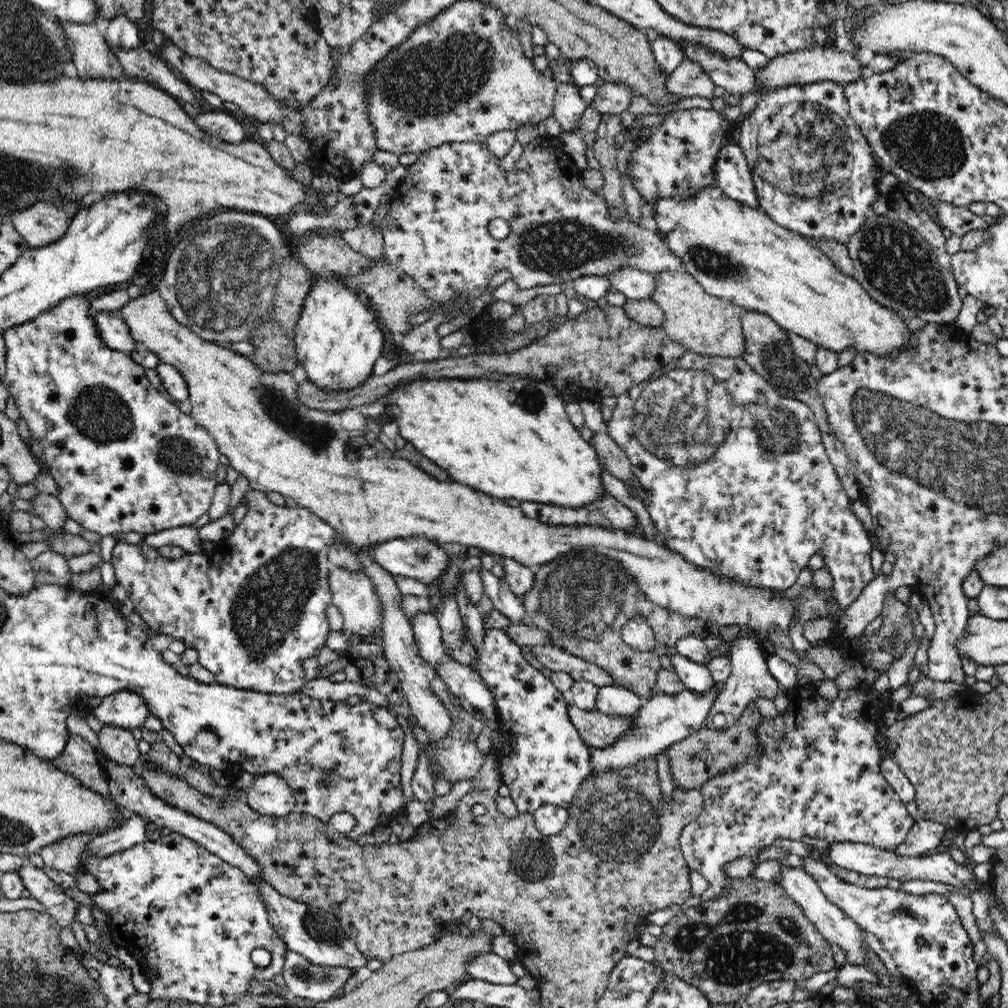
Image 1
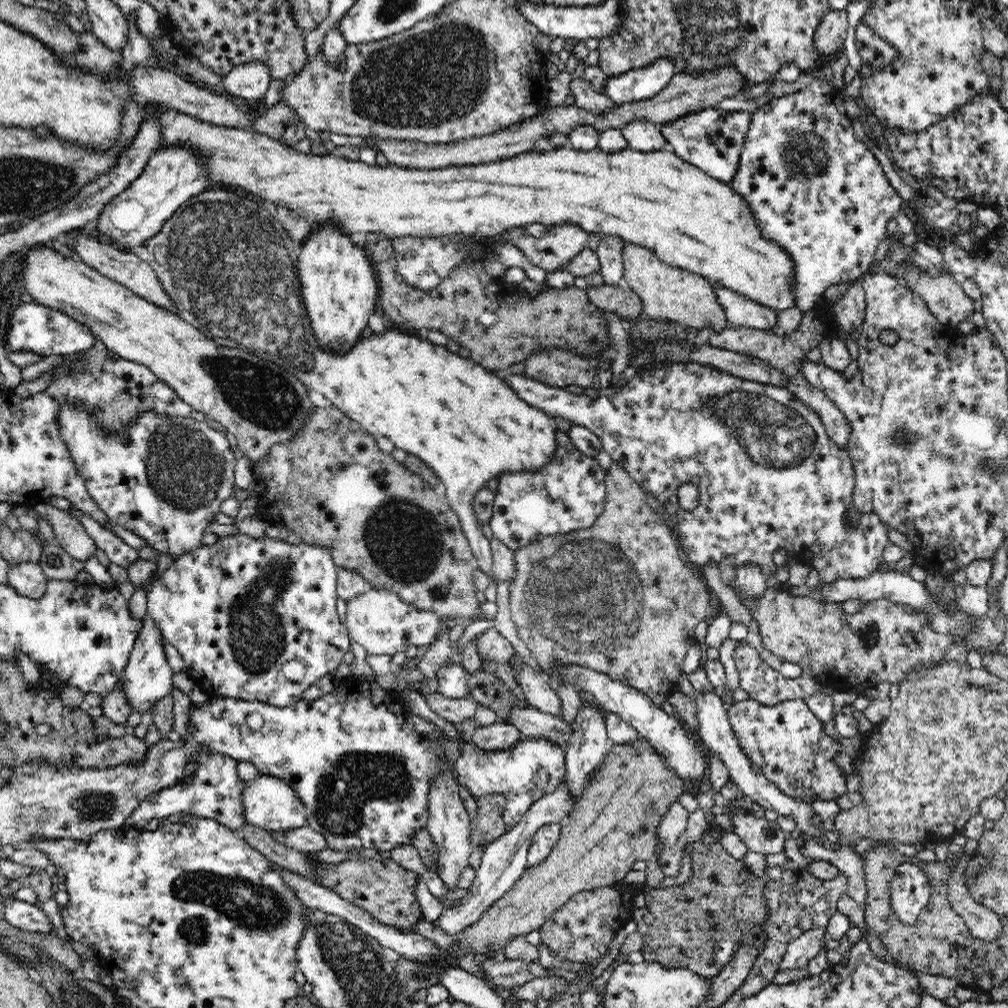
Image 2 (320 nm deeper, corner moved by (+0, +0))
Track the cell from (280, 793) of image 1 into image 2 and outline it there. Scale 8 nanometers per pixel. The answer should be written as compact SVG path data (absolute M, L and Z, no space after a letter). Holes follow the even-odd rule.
M260 774L254 780L245 782L242 797L245 819L256 827L269 832L282 832L305 826L307 812L304 803L280 777Z

